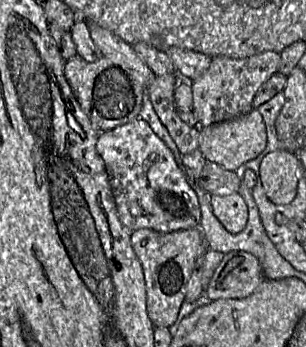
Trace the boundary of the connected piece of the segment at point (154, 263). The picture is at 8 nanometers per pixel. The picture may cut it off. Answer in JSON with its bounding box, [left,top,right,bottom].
[130,227,209,328]

